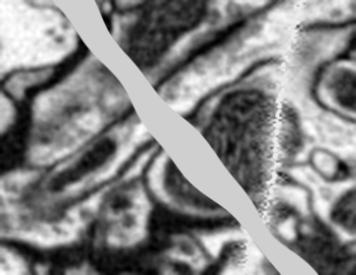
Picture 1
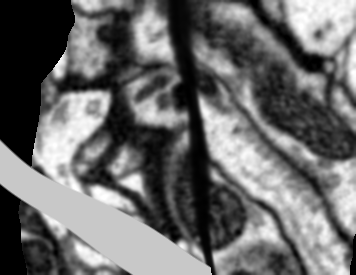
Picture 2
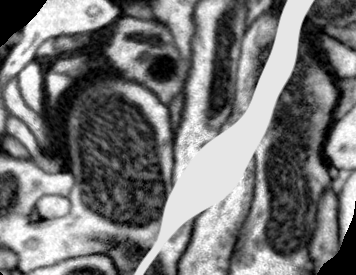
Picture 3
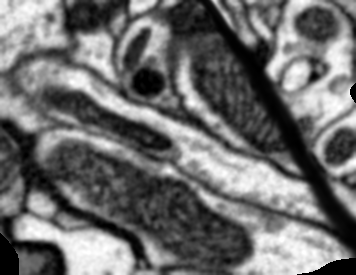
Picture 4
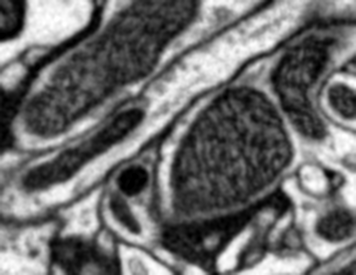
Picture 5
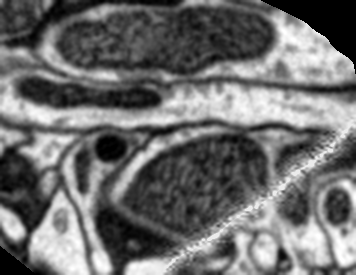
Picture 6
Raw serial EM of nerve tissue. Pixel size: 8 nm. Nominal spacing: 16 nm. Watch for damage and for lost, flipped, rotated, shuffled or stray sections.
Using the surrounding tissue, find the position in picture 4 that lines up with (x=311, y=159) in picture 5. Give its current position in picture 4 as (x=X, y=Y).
(x=295, y=96)

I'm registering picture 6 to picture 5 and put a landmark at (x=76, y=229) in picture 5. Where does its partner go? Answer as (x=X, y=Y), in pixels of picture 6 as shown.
(x=34, y=153)

